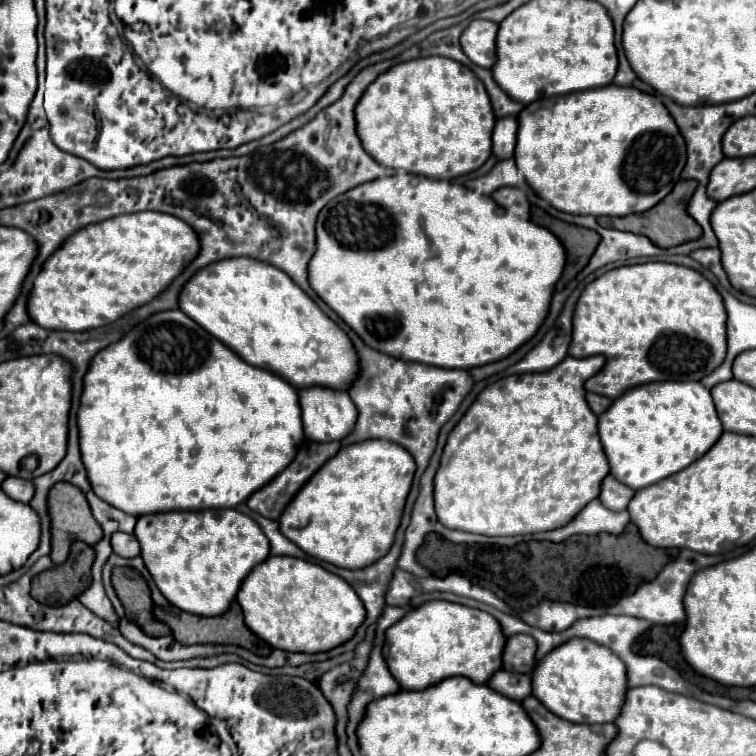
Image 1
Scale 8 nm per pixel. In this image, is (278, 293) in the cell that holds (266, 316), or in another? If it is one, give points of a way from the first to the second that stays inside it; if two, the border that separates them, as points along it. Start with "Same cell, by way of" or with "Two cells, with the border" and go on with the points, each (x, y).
Same cell, by way of (270, 305)

